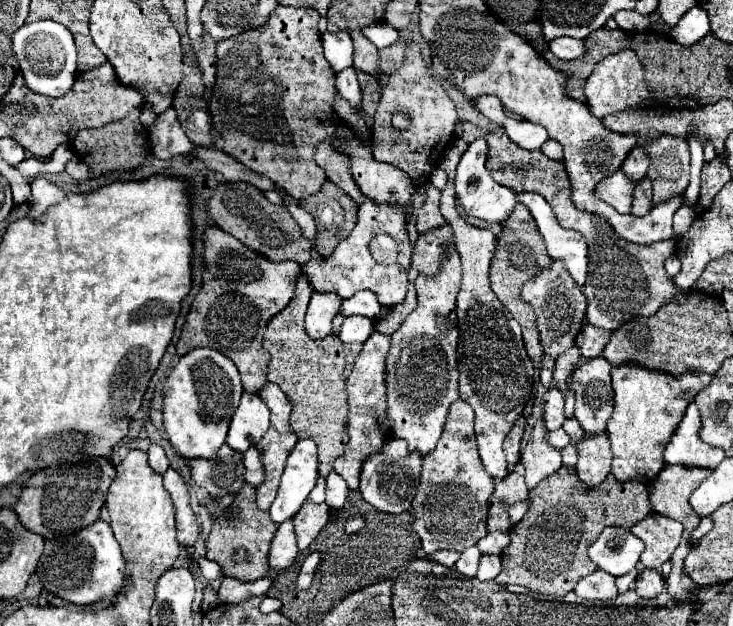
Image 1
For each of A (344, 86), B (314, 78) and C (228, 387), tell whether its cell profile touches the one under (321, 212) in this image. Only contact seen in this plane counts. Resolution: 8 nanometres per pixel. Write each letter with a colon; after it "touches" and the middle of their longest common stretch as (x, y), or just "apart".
A: apart
B: touches (315, 192)
C: apart

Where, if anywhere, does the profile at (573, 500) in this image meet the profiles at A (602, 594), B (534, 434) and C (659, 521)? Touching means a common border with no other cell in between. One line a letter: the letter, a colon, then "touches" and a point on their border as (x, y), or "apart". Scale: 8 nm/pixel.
A: touches (582, 578)
B: touches (545, 478)
C: touches (640, 519)

